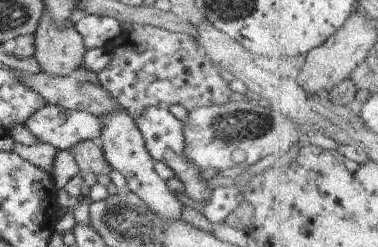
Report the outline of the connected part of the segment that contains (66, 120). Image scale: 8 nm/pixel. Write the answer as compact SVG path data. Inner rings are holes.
M46 103L27 118L26 126L39 142L52 145L58 151L71 149L85 140L97 141L102 119L87 112Z

